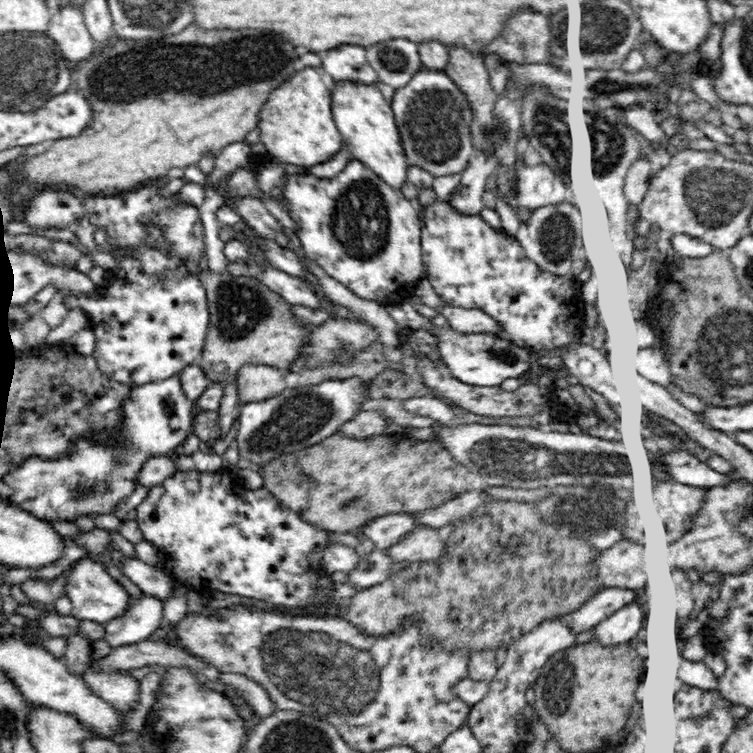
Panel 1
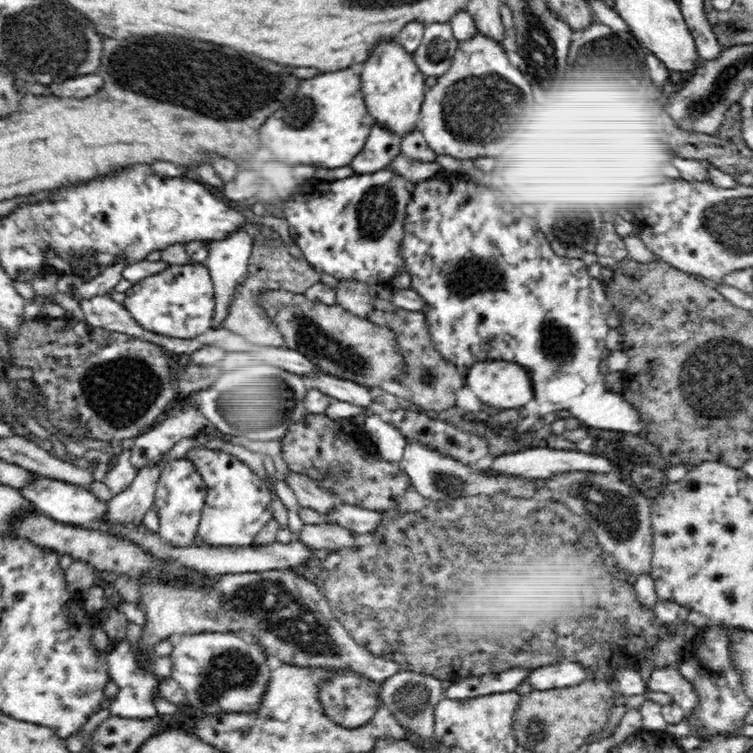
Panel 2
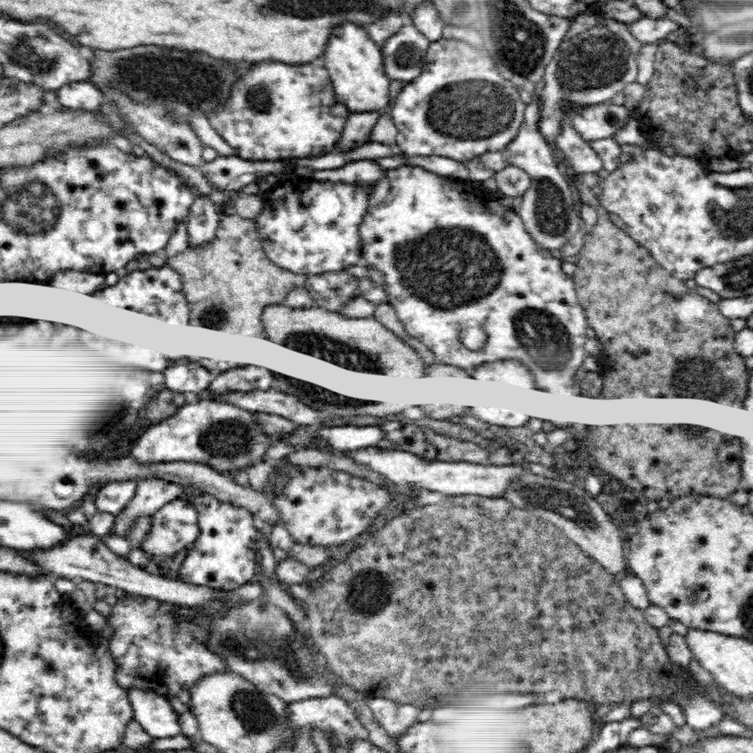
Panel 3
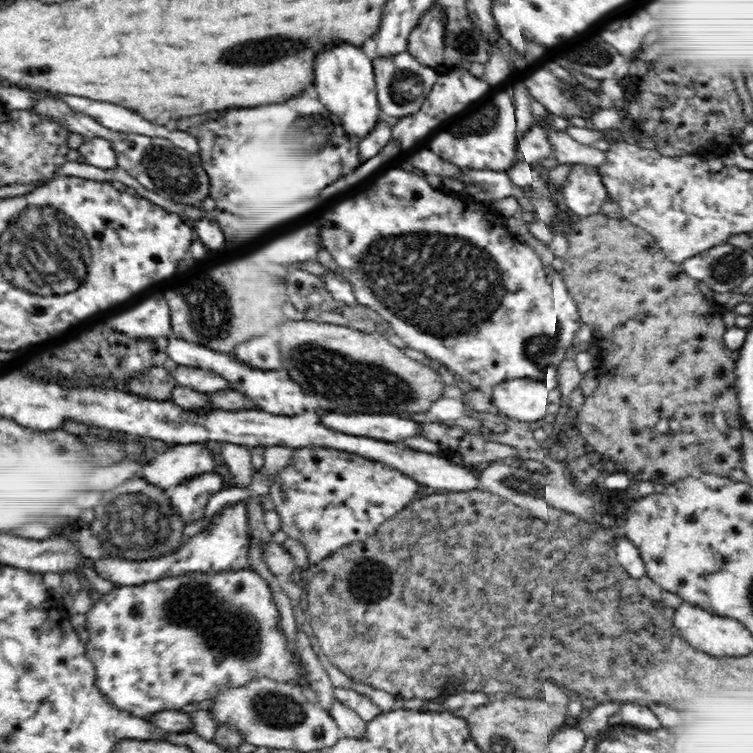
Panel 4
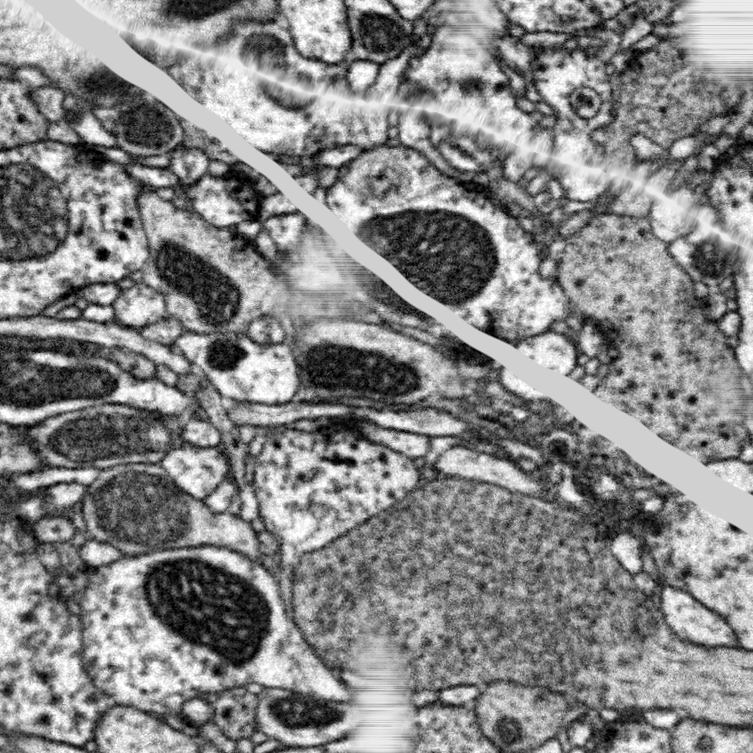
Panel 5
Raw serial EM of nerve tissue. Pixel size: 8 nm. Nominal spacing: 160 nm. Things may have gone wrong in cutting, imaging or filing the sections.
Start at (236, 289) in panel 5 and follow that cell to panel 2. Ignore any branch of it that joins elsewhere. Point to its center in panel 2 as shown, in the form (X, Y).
(271, 269)

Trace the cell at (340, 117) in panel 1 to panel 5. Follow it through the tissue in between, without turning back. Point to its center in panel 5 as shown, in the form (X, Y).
(316, 15)

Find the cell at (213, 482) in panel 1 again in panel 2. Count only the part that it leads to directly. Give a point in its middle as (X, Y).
(237, 506)

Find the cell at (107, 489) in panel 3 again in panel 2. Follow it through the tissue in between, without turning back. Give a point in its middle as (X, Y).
(151, 445)

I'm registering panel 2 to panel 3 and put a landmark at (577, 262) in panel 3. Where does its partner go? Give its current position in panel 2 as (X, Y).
(596, 266)

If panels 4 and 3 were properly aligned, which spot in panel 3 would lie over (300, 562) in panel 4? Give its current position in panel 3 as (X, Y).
(293, 580)

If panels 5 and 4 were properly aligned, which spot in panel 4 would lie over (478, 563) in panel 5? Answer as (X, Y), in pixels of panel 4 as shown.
(479, 580)

